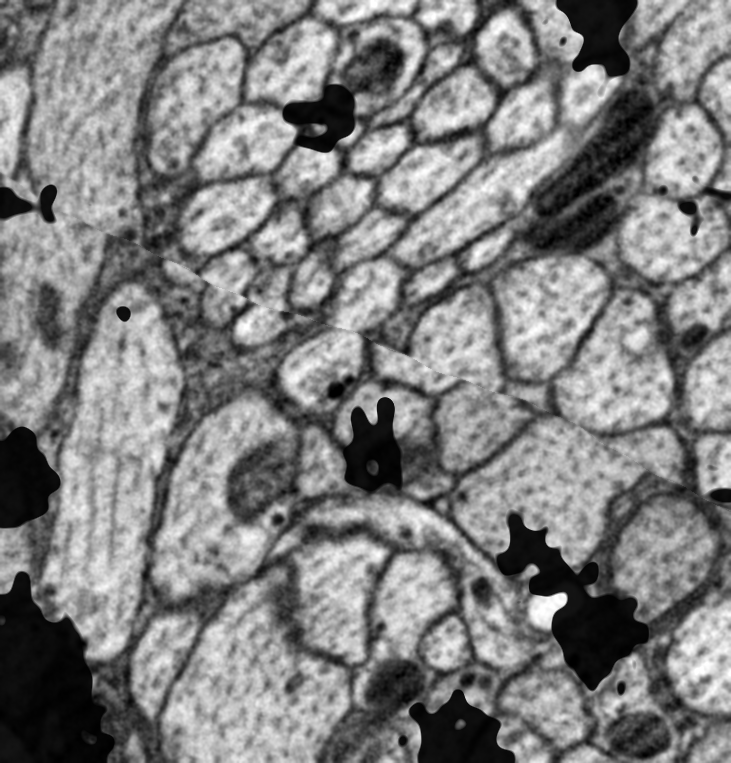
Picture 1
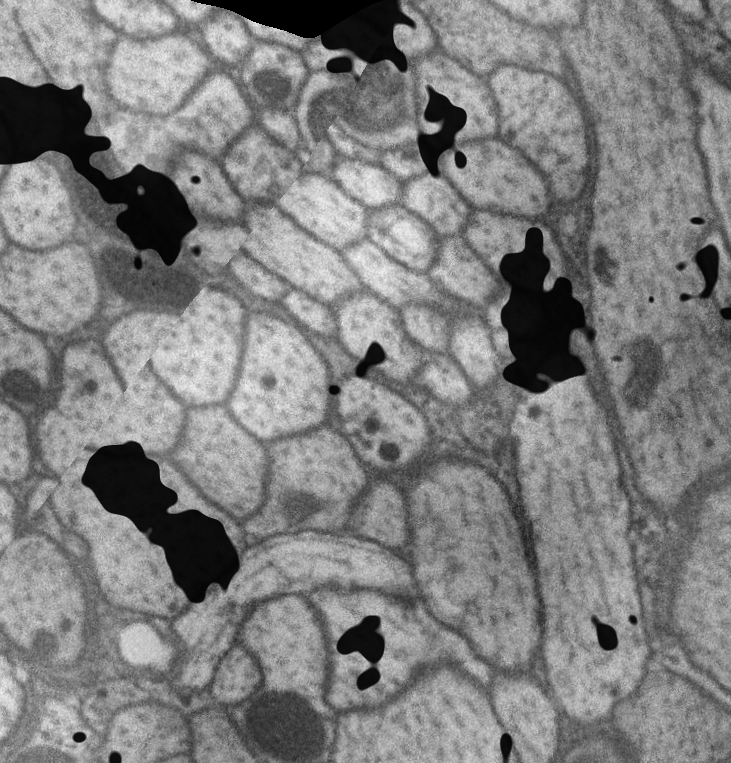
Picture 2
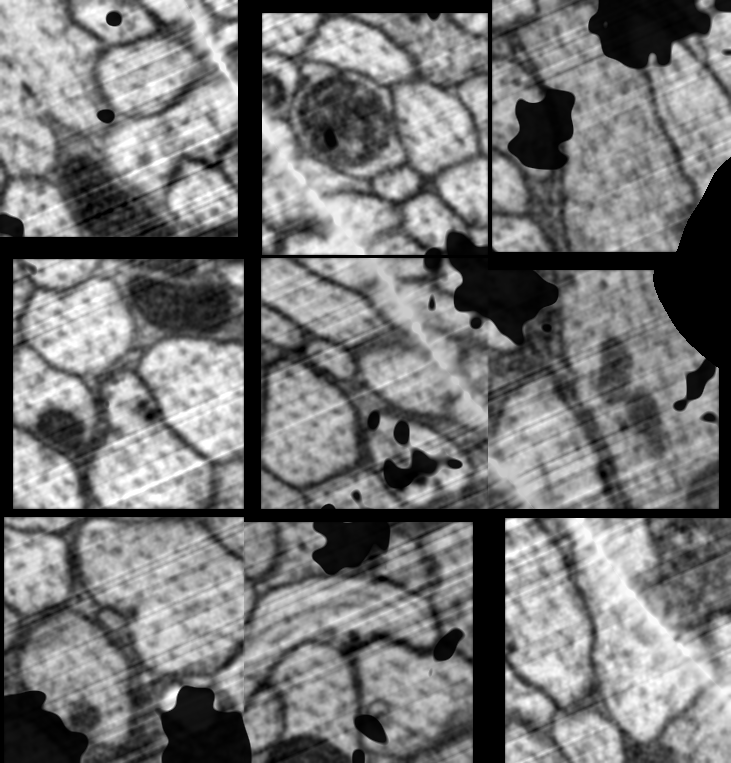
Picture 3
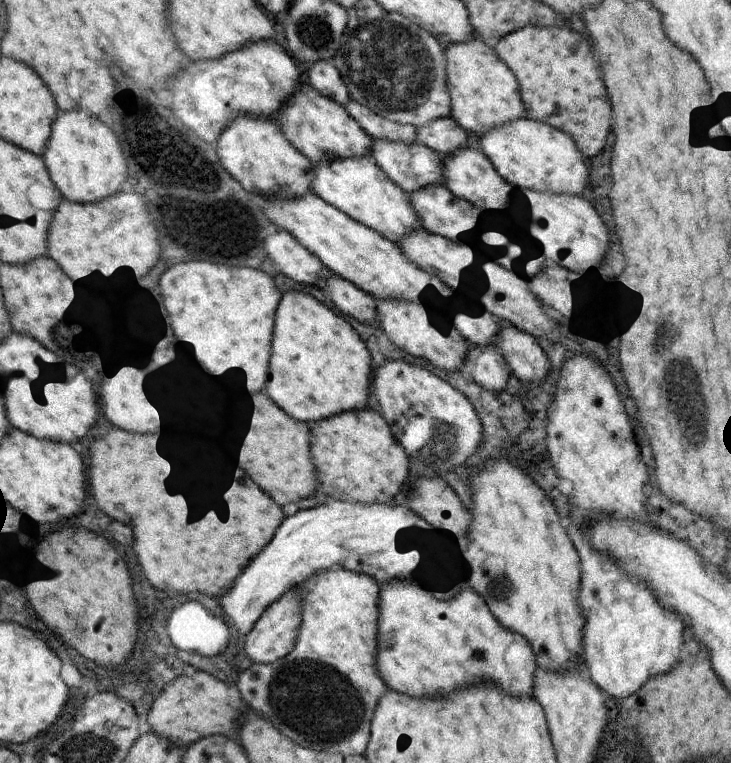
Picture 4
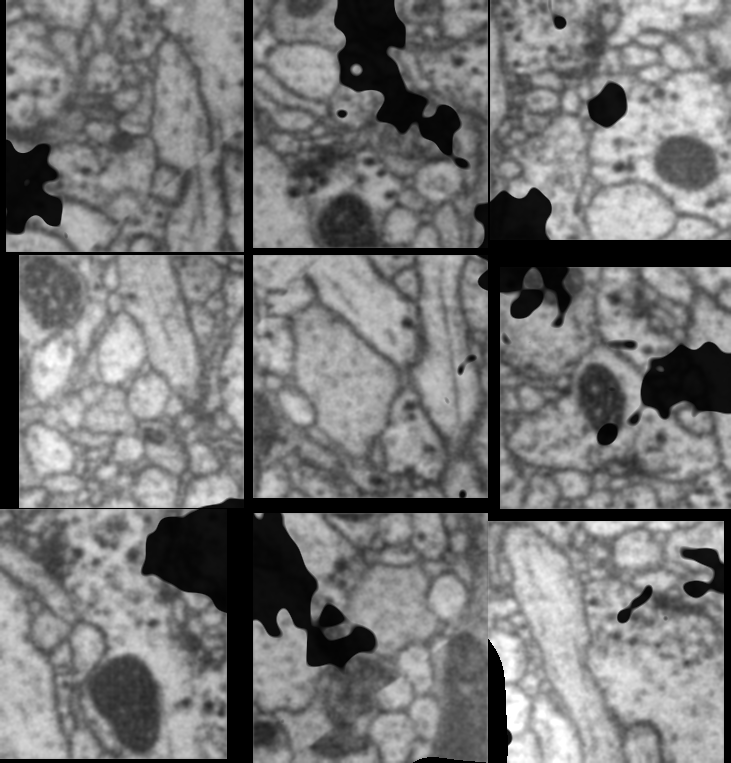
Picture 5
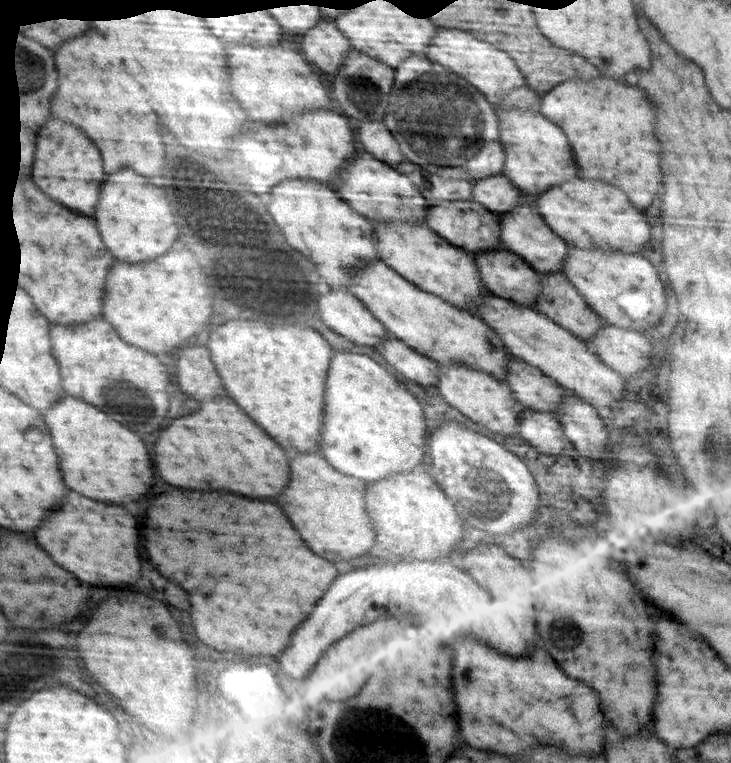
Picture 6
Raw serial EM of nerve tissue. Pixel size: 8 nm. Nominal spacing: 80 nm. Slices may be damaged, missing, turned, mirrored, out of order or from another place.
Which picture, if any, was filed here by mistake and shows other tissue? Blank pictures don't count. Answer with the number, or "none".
5

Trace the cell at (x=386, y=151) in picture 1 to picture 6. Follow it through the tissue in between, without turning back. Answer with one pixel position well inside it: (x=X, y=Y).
(x=466, y=225)

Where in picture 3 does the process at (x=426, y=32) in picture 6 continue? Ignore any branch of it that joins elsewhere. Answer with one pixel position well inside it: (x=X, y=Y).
(x=274, y=18)

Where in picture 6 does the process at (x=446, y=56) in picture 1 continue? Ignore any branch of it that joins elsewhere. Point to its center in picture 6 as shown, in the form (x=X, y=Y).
(x=376, y=137)

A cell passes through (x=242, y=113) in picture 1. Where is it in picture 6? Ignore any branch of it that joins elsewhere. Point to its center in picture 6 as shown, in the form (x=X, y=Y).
(x=591, y=215)

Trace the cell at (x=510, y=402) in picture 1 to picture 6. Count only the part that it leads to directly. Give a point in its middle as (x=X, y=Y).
(x=328, y=509)

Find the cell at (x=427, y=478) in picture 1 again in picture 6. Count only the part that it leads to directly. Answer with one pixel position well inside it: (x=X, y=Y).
(x=414, y=521)

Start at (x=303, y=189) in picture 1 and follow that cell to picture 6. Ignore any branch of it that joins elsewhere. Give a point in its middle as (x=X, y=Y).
(x=524, y=232)

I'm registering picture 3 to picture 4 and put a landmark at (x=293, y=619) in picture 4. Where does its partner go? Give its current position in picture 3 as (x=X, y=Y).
(x=282, y=699)

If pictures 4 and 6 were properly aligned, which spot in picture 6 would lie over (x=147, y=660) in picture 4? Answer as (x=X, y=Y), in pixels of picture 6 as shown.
(x=195, y=718)

